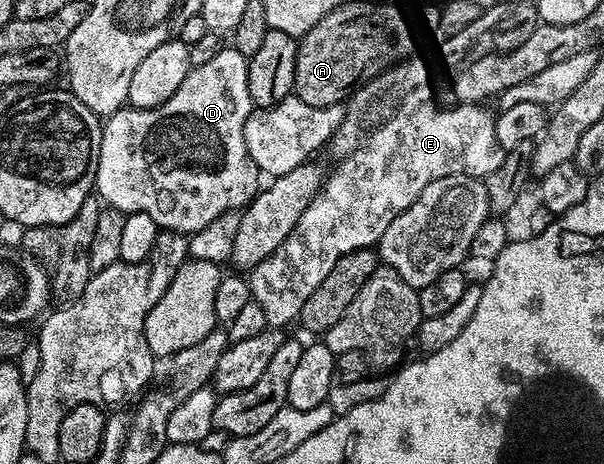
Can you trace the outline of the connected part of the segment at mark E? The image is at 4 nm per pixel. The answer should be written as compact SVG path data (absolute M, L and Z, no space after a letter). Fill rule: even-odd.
M411 56L405 60L395 61L387 70L379 72L375 78L367 77L349 95L348 101L344 106L342 122L338 125L332 137L332 147L342 159L338 162L338 167L334 171L325 175L322 187L318 195L308 204L308 208L304 208L304 216L300 216L300 220L296 224L296 228L292 228L292 232L288 236L288 240L284 240L284 244L280 244L280 248L276 248L276 252L272 252L272 256L268 256L262 262L261 269L267 270L270 274L278 274L279 282L274 282L270 286L270 290L274 294L278 294L278 306L284 310L299 309L300 303L308 300L308 296L312 296L312 292L316 292L316 288L320 288L320 280L324 280L324 276L328 276L328 272L332 272L332 268L336 268L336 264L344 256L348 256L348 252L356 252L357 250L369 250L377 247L378 242L384 236L384 232L388 232L388 224L392 224L392 220L396 220L396 216L400 216L400 212L404 212L415 200L420 196L420 192L424 192L424 188L428 188L428 184L432 184L432 180L440 180L444 176L452 176L453 174L467 174L473 178L487 179L492 172L501 170L507 165L508 154L507 147L502 146L498 139L498 128L496 125L495 115L490 115L485 110L486 106L482 104L453 104L447 110L437 110L434 107L434 86L430 83L430 70L426 67L426 62L417 56Z

